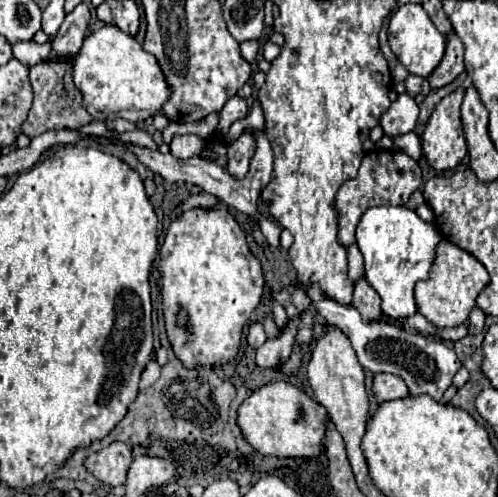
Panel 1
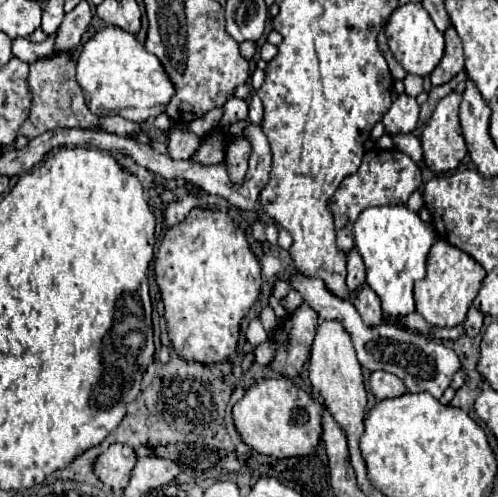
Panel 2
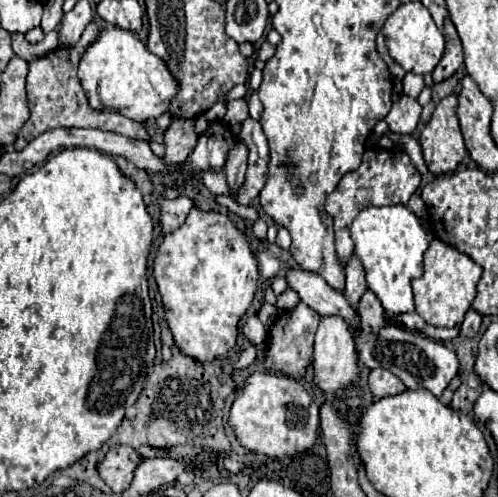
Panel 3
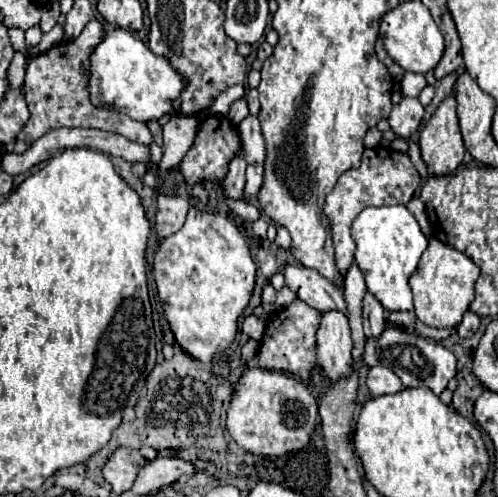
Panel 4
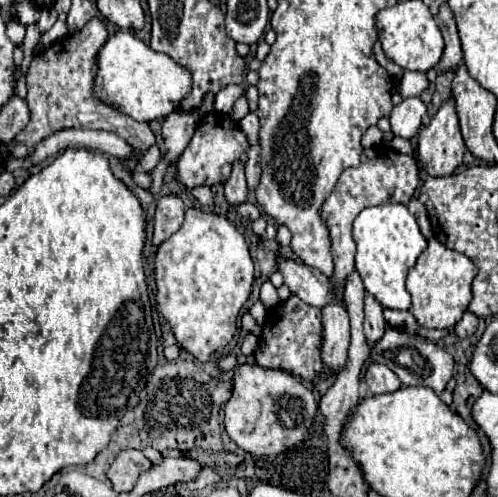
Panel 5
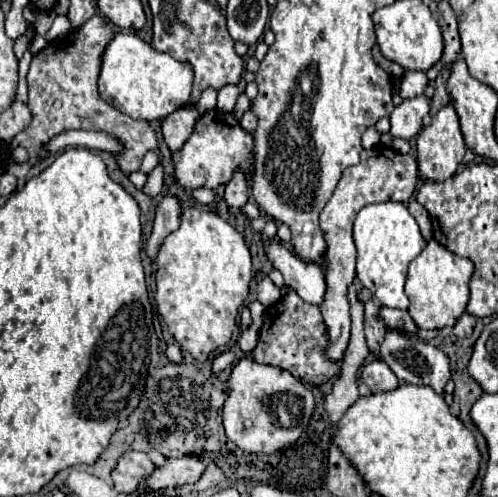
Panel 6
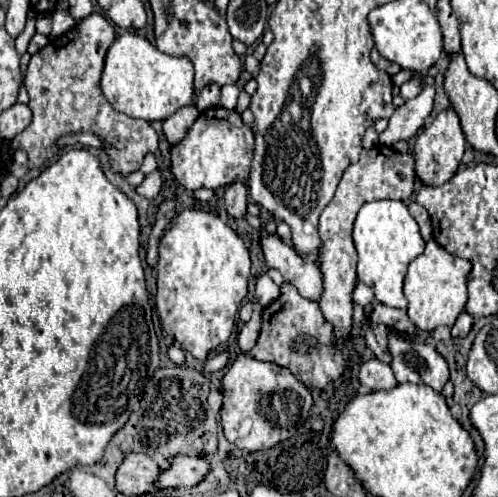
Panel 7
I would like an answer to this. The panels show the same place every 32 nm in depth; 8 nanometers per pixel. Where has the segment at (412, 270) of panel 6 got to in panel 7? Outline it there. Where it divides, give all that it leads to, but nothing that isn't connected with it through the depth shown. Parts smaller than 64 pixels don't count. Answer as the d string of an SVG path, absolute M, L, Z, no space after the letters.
M430 240L424 252L408 266L404 280L404 294L408 300L408 316L420 330L434 330L438 326L452 326L468 300L468 274L472 264L446 252L438 242Z

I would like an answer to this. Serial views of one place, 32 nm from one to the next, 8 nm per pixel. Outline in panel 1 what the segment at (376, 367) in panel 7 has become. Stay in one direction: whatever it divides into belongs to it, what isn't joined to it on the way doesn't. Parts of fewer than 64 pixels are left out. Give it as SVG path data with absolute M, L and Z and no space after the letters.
M376 374L374 384L372 384L372 392L378 402L400 400L410 394L404 380L400 380L398 376L392 376L392 374Z

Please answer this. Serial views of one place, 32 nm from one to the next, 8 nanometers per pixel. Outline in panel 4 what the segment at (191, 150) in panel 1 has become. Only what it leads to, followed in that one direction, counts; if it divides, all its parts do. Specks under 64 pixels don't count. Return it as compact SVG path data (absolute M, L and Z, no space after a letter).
M174 114L170 116L170 122L164 126L164 156L162 156L162 162L160 162L160 172L178 166L184 160L186 152L194 144L196 130L198 130L198 120L194 116L174 116Z

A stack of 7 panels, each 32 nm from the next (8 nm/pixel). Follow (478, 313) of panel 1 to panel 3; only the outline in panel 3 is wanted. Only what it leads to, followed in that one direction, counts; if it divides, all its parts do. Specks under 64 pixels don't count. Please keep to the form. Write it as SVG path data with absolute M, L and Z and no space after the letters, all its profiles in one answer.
M470 308L470 310L466 312L464 322L462 322L460 334L462 334L462 336L468 336L468 338L472 338L472 336L476 336L476 334L478 334L480 324L482 324L482 316L480 316L476 310L472 310L472 308Z

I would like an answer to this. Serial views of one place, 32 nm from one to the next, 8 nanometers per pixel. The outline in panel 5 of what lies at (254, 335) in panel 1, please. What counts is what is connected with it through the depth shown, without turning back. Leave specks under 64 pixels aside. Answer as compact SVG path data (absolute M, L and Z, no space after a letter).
M246 312L244 316L242 316L242 332L244 334L254 334L254 336L260 336L260 332L262 332L262 326Z

